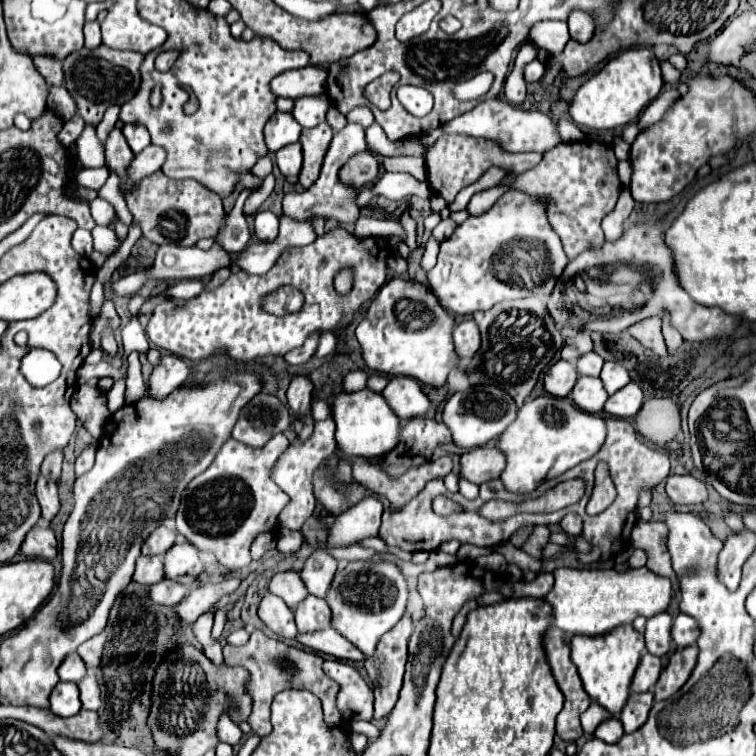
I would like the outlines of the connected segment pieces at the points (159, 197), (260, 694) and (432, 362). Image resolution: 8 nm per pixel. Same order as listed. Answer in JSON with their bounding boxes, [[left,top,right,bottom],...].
[[123,170,225,246],[223,630,341,738],[355,278,457,386]]

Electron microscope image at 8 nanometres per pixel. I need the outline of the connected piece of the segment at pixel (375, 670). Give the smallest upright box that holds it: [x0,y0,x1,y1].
[365,616,413,720]

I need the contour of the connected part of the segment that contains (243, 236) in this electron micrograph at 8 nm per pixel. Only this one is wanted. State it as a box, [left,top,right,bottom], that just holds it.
[221,190,251,254]

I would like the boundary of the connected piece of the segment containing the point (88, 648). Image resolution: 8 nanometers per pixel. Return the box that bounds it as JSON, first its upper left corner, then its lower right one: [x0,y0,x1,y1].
[77,634,105,668]

